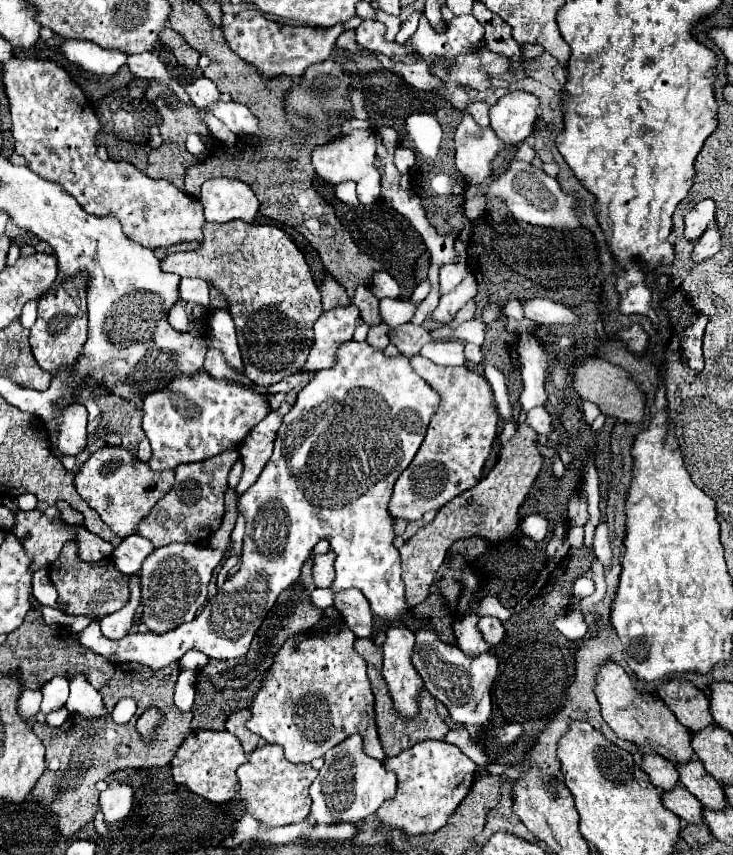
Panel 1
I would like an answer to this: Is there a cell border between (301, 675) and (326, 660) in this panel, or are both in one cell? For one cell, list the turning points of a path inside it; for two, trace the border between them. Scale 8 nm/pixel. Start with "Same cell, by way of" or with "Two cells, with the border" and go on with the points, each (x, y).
Same cell, by way of (311, 670)

